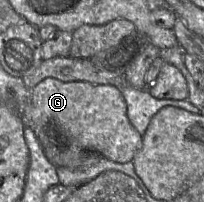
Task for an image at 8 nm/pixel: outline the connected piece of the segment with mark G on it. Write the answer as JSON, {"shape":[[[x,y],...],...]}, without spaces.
{"shape":[[[46,78],[31,89],[32,129],[52,126],[68,144],[118,163],[133,161],[143,137],[130,123],[122,90],[111,84]]]}

